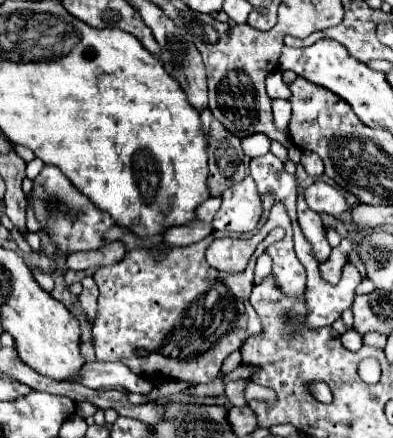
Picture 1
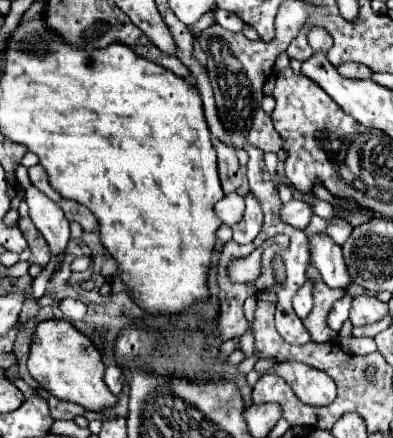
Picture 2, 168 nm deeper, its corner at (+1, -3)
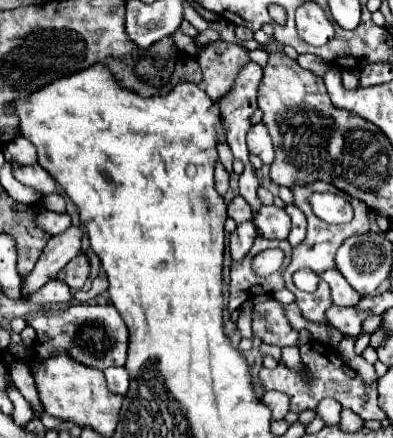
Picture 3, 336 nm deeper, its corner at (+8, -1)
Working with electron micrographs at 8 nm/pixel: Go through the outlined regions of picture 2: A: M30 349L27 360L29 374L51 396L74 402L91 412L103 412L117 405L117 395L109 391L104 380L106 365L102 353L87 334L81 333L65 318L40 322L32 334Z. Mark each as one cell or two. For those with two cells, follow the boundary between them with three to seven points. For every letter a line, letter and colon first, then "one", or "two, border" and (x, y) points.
A: one

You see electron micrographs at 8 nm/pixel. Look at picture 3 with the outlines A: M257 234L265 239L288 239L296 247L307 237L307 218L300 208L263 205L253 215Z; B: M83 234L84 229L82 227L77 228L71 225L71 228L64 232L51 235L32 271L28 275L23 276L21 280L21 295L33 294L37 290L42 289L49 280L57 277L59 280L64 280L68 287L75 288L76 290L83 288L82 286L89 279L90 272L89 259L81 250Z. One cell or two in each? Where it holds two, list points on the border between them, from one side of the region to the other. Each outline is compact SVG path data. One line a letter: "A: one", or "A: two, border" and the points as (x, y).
A: two, border (285, 208), (285, 212), (290, 220), (287, 238)
B: two, border (81, 253), (76, 255), (57, 276)

